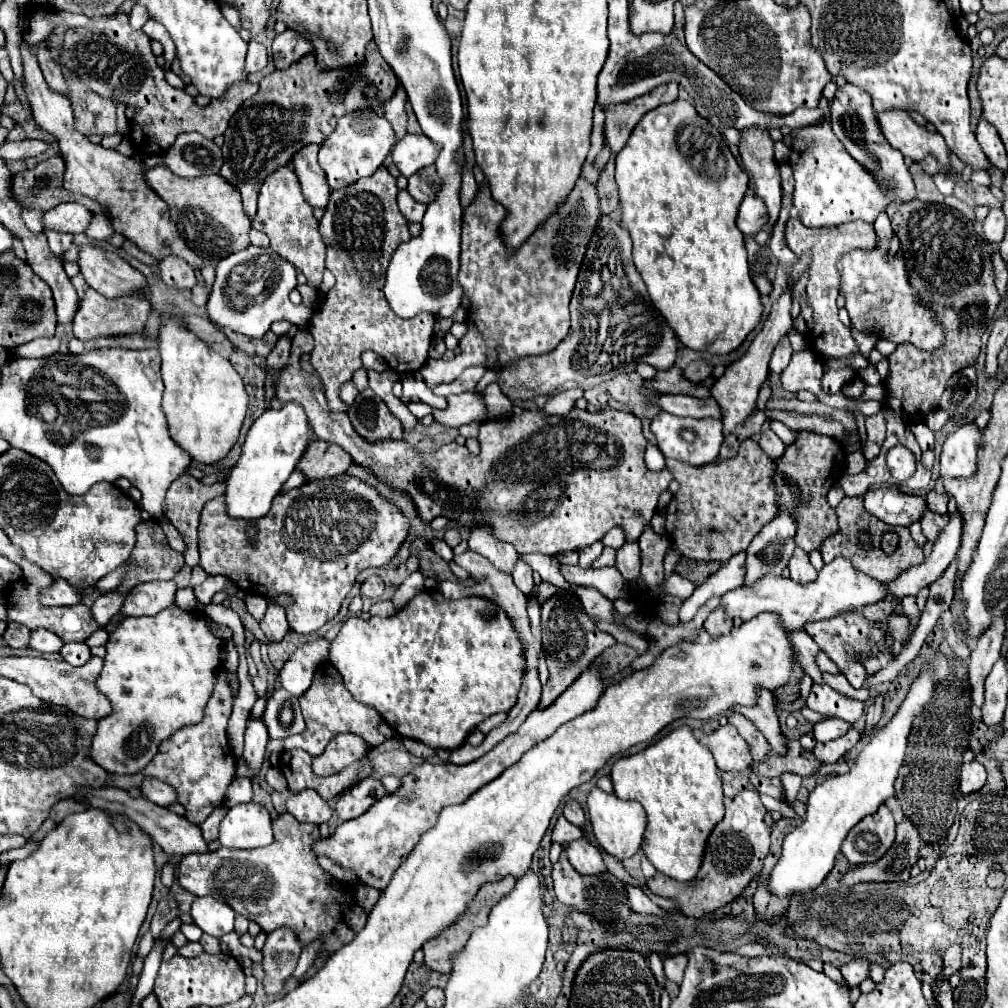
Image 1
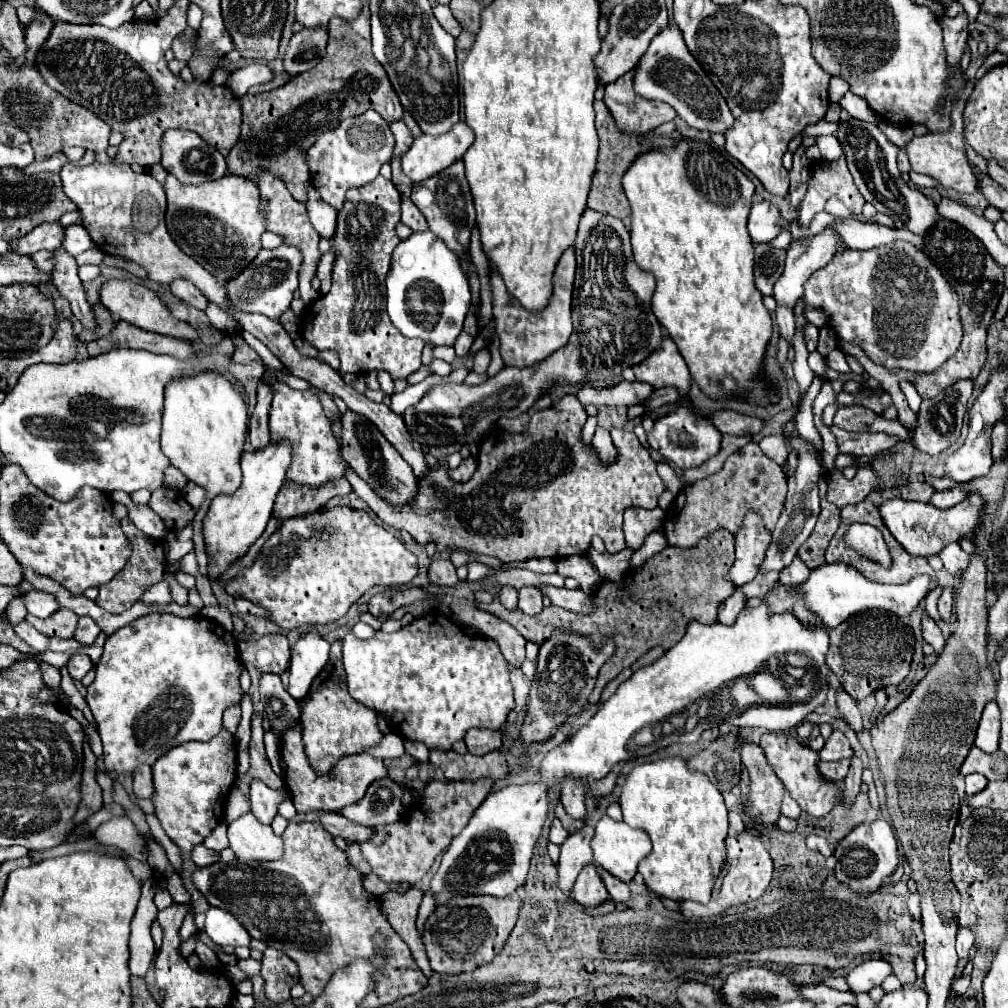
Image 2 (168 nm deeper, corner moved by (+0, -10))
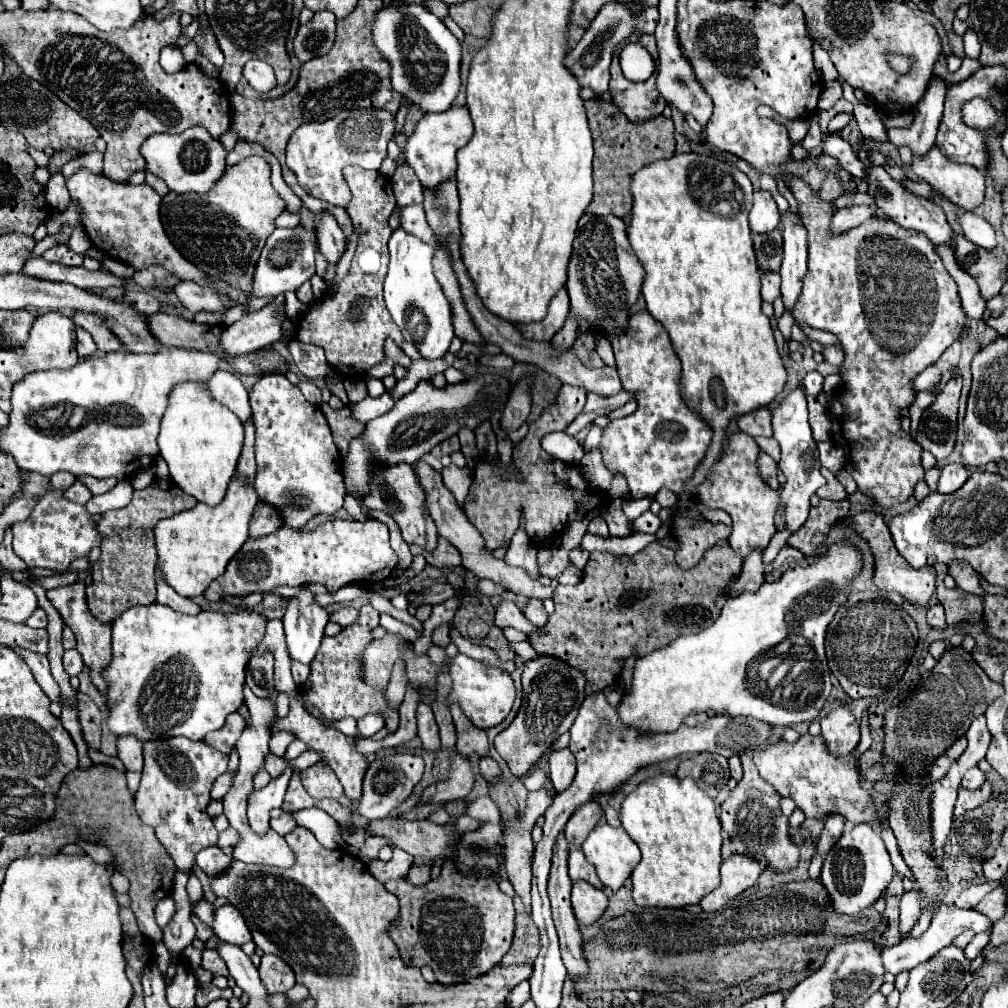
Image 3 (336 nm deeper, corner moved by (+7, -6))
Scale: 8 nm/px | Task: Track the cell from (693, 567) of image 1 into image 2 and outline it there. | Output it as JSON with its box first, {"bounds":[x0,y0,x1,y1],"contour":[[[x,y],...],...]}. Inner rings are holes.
{"bounds":[478,531,736,705],"contour":[[[714,531],[712,535],[704,537],[698,543],[698,547],[694,547],[692,551],[684,551],[678,547],[662,549],[638,569],[630,569],[622,587],[618,587],[618,583],[612,583],[612,581],[600,583],[598,591],[592,595],[592,603],[596,605],[596,611],[588,615],[578,615],[578,613],[564,611],[560,607],[550,605],[550,607],[544,607],[540,615],[530,617],[530,615],[524,615],[520,609],[504,611],[498,597],[494,597],[490,605],[482,603],[478,607],[514,625],[516,631],[520,631],[520,635],[526,641],[532,641],[536,645],[542,645],[544,641],[548,641],[554,629],[588,635],[594,647],[600,647],[602,643],[606,643],[606,639],[612,639],[616,645],[616,651],[612,659],[608,659],[608,663],[602,665],[598,673],[594,701],[590,701],[594,705],[598,703],[602,689],[622,669],[630,667],[648,649],[660,645],[664,651],[668,651],[684,637],[686,627],[692,621],[698,621],[704,625],[716,623],[718,605],[726,597],[730,597],[736,589],[734,583],[730,581],[732,565],[734,565],[734,535],[730,531]]]}

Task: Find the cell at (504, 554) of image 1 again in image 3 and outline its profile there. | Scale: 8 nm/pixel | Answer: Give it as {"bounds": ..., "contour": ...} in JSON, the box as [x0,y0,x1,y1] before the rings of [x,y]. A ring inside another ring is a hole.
{"bounds":[495,599,533,633],"contour":[[[503,599],[497,607],[495,607],[495,625],[497,627],[515,627],[523,633],[529,633],[533,631],[533,623],[529,623],[525,619],[525,615],[521,613],[521,609],[513,603],[513,601],[507,601]]]}

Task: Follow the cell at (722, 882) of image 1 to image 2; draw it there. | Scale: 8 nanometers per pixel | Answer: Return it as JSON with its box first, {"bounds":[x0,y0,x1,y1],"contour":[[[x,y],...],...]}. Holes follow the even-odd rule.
{"bounds":[680,827,772,917],"contour":[[[750,827],[736,837],[728,837],[726,847],[728,847],[728,857],[726,857],[726,863],[722,867],[720,877],[716,879],[710,903],[704,907],[702,903],[682,901],[682,909],[680,909],[682,915],[686,915],[686,917],[712,917],[712,915],[718,915],[732,905],[760,899],[764,895],[764,891],[768,889],[768,883],[772,879],[772,859],[768,855],[766,847],[762,845],[762,841],[750,831]]]}

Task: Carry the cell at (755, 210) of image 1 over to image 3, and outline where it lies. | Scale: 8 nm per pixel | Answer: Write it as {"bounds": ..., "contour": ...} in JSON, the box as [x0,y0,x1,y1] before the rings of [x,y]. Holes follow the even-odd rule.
{"bounds":[749,191,779,233],"contour":[[[755,191],[753,207],[749,211],[749,225],[753,233],[769,233],[779,225],[777,205],[767,191]]]}

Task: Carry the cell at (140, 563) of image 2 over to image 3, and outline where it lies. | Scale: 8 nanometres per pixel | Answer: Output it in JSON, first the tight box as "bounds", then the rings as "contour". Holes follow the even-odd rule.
{"bounds":[87,479,197,623],"contour":[[[155,479],[147,489],[135,491],[129,507],[119,511],[107,511],[97,523],[99,531],[105,535],[101,545],[101,559],[91,567],[93,583],[87,587],[87,605],[89,611],[107,623],[113,623],[123,611],[133,605],[151,605],[155,603],[155,563],[157,549],[151,527],[159,519],[173,517],[181,511],[187,511],[197,501],[181,491],[173,481]]]}

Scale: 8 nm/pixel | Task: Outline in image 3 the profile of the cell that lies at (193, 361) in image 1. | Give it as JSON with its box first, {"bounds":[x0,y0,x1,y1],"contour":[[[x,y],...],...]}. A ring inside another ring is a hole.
{"bounds":[157,381,243,505],"contour":[[[187,381],[175,385],[169,393],[157,443],[161,457],[169,465],[171,479],[197,501],[219,505],[237,469],[237,459],[243,447],[243,423],[229,407],[213,399],[207,383]]]}

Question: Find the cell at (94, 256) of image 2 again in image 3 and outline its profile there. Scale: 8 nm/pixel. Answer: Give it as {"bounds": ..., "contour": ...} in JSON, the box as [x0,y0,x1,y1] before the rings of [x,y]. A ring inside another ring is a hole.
{"bounds":[69,227,91,257],"contour":[[[77,227],[77,229],[73,231],[73,237],[71,237],[71,241],[69,241],[69,249],[77,249],[77,251],[81,251],[83,257],[85,257],[87,251],[91,249],[89,237],[85,235],[85,231],[81,231],[81,227]]]}

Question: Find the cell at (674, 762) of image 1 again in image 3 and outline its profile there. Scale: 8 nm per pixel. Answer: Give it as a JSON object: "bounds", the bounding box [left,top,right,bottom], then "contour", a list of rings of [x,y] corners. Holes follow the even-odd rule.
{"bounds":[621,773,721,907],"contour":[[[657,773],[639,783],[621,803],[623,829],[633,837],[641,849],[641,861],[633,869],[633,899],[641,907],[683,907],[699,903],[699,899],[711,893],[719,885],[721,865],[721,821],[713,799],[697,787],[695,779],[679,779],[669,773]]]}

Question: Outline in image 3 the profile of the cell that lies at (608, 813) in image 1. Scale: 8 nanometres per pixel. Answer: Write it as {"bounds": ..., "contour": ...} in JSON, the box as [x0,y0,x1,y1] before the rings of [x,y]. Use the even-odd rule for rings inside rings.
{"bounds":[583,823,641,891],"contour":[[[599,823],[583,843],[585,857],[595,865],[599,879],[611,891],[623,887],[641,859],[637,843],[625,833],[623,827]]]}

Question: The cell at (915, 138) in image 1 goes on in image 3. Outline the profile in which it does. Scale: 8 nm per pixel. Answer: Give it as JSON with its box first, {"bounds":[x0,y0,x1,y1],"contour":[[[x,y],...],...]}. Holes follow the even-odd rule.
{"bounds":[911,147,985,209],"contour":[[[931,147],[927,151],[927,155],[913,155],[911,169],[919,179],[927,181],[943,197],[947,197],[949,201],[953,201],[955,205],[959,205],[963,209],[977,207],[985,197],[985,177],[983,177],[983,173],[977,171],[973,165],[963,165],[963,163],[951,161],[945,153],[941,153],[939,147]]]}

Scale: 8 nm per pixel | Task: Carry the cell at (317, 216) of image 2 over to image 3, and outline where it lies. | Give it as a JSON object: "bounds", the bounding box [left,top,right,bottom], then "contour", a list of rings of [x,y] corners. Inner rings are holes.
{"bounds":[315,211,345,263],"contour":[[[327,211],[315,213],[317,245],[329,263],[337,263],[345,251],[345,235],[339,229],[335,217]]]}

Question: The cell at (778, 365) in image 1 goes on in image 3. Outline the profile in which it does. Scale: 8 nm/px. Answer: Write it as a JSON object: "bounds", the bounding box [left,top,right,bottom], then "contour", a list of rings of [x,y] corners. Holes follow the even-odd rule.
{"bounds":[761,273,781,303],"contour":[[[761,273],[761,297],[767,303],[773,303],[779,297],[781,277],[779,273]]]}

